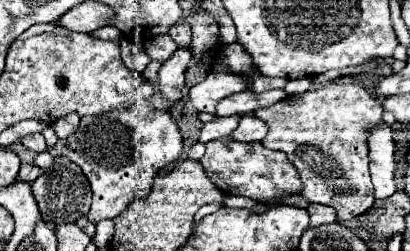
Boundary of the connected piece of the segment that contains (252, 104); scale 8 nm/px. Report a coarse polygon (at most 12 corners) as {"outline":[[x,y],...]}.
{"outline":[[282,89],[240,91],[218,103],[214,115],[246,115],[286,97]]}

